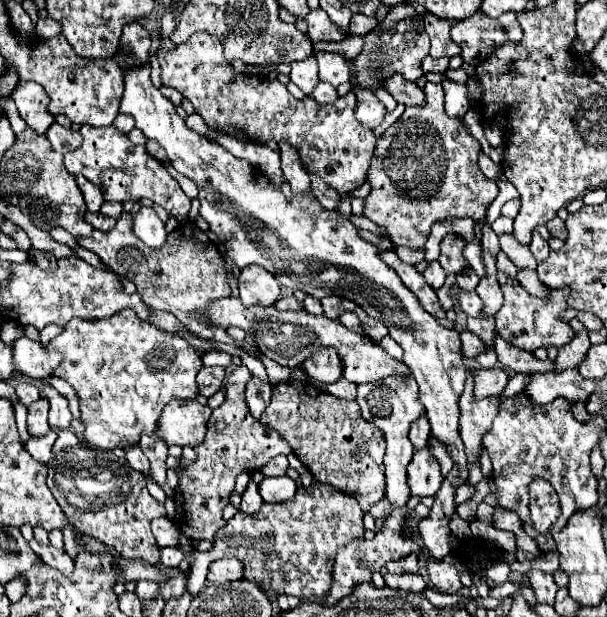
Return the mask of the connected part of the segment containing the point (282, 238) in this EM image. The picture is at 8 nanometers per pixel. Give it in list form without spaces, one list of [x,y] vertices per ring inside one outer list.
[[[121,59],[119,63],[127,67],[119,113],[135,117],[135,127],[167,151],[169,163],[181,175],[197,183],[197,197],[201,203],[199,215],[217,237],[227,243],[227,253],[237,267],[261,265],[275,275],[281,287],[291,291],[301,289],[315,299],[327,295],[347,297],[369,317],[383,321],[389,327],[389,335],[401,345],[405,353],[403,363],[411,369],[419,385],[419,399],[427,409],[433,437],[449,445],[455,465],[463,465],[457,401],[465,383],[465,359],[461,355],[459,333],[441,327],[435,317],[419,305],[417,297],[403,285],[399,275],[379,259],[377,247],[357,235],[357,227],[351,221],[337,211],[323,209],[311,191],[293,195],[291,201],[287,201],[287,197],[251,163],[237,159],[219,143],[191,131],[177,115],[175,105],[153,87],[149,65],[133,69],[129,59]]]

